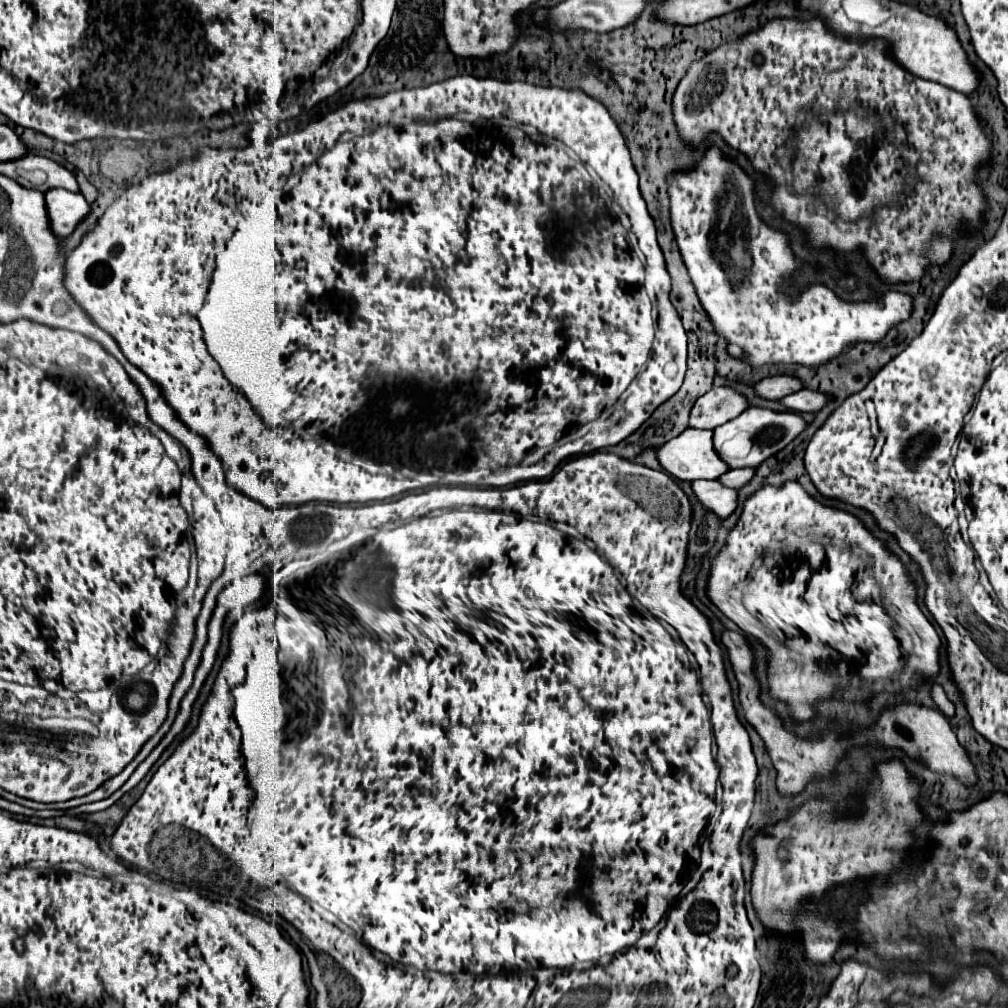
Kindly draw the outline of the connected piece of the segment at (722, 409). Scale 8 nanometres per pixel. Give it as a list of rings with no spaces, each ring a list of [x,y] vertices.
[[[729,386],[711,388],[693,406],[689,424],[691,428],[717,428],[737,418],[747,408],[749,408],[749,402],[741,392]]]

